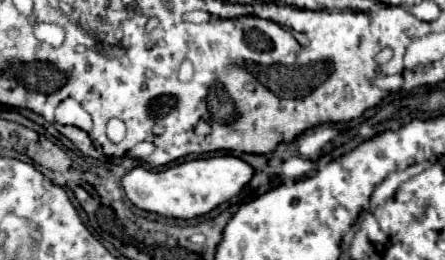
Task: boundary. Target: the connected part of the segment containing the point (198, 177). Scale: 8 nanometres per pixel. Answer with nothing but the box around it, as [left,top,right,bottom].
[121,155,253,219]

